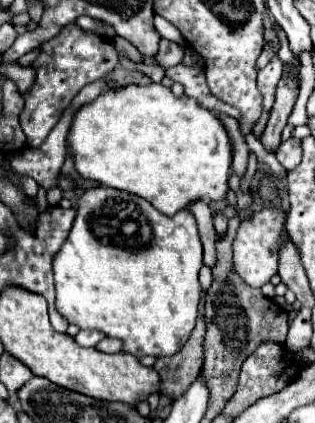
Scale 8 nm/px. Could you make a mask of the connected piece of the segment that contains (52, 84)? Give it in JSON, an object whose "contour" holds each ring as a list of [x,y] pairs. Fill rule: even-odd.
{"contour":[[[75,22],[67,24],[53,40],[45,42],[41,46],[39,58],[33,62],[35,82],[33,82],[33,88],[27,90],[27,94],[23,96],[25,106],[19,114],[19,122],[27,136],[27,144],[33,148],[41,146],[41,142],[47,138],[51,128],[57,124],[57,120],[61,118],[63,110],[71,104],[75,94],[85,84],[103,78],[117,64],[119,60],[117,60],[115,46],[91,32],[81,30]]]}

